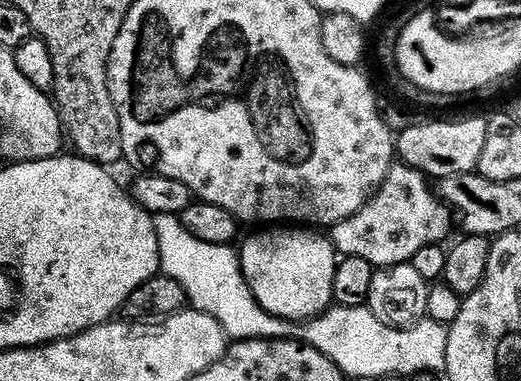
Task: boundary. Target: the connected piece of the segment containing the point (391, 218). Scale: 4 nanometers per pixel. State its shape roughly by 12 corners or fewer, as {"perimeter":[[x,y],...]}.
{"perimeter":[[394,163],[327,235],[378,268],[444,241],[451,209],[430,177]]}

